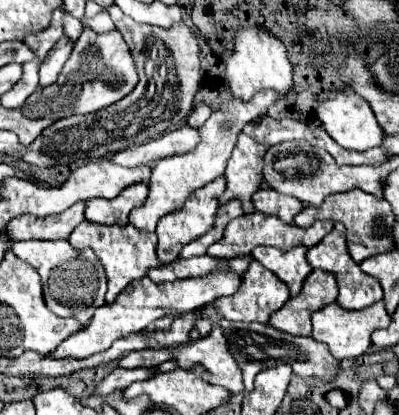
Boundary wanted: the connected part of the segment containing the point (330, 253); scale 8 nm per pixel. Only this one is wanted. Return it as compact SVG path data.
M335 223L333 231L323 237L317 245L313 245L309 251L307 251L307 261L313 269L325 269L329 273L333 273L337 277L337 285L339 285L339 297L337 297L337 303L343 307L343 309L363 309L363 307L369 307L373 305L375 301L381 301L383 299L383 291L381 291L381 285L377 279L369 277L367 273L361 271L361 267L351 259L351 255L347 253L347 245L345 245L345 227L341 223Z

